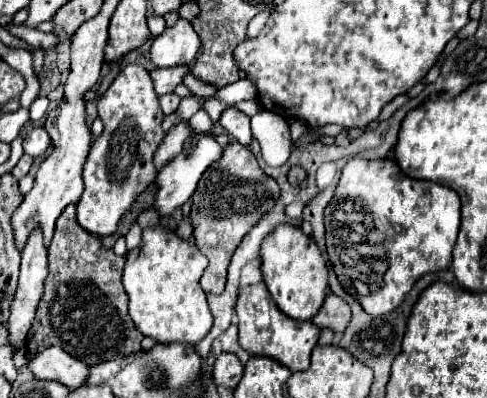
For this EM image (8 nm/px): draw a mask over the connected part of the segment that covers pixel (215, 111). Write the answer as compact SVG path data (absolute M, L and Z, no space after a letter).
M209 99L209 101L203 105L203 109L209 113L209 117L211 117L213 121L217 121L217 119L219 119L219 115L221 115L221 111L225 111L225 109L227 109L227 105L225 105L225 103L221 103L219 99Z

